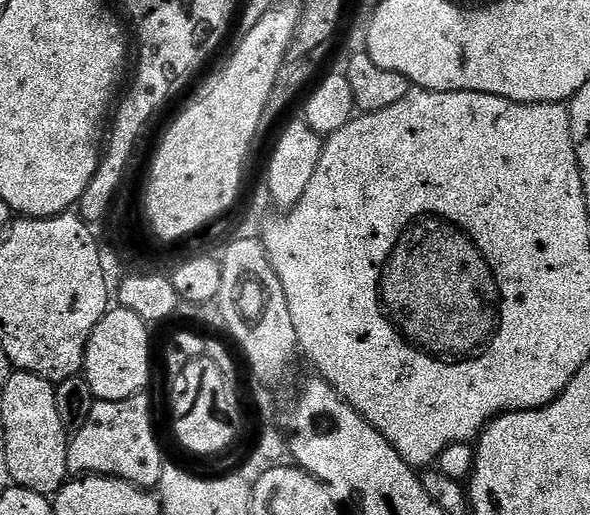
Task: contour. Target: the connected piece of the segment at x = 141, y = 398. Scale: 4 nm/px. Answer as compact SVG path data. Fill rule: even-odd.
M147 393L121 401L96 401L89 421L70 436L67 445L67 470L75 477L106 475L135 487L155 489L159 486L164 462L165 456L151 424L151 399Z

